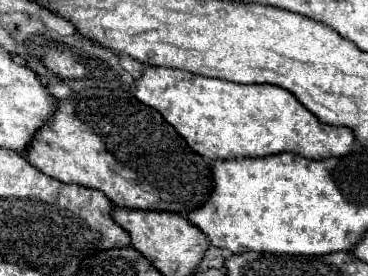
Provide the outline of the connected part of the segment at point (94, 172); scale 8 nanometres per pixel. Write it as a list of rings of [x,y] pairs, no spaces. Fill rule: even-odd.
[[[84,88],[74,92],[74,96],[68,100],[58,100],[58,104],[58,112],[36,134],[36,140],[30,144],[28,152],[28,162],[40,168],[44,174],[64,184],[102,190],[118,208],[160,210],[186,216],[210,198],[214,188],[210,162],[190,150],[176,128],[170,126],[158,110],[138,102],[130,90]]]

